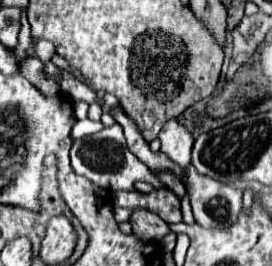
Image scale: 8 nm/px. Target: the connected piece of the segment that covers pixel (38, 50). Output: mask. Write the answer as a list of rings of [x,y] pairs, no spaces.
[[[41,40],[39,44],[35,44],[35,56],[41,60],[41,62],[51,62],[51,54],[55,54],[55,48],[51,42],[47,40]]]

